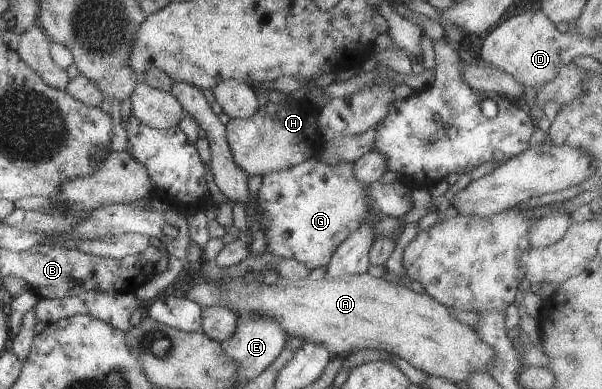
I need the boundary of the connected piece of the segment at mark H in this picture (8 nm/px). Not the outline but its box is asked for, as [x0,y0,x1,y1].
[226,95,322,177]

